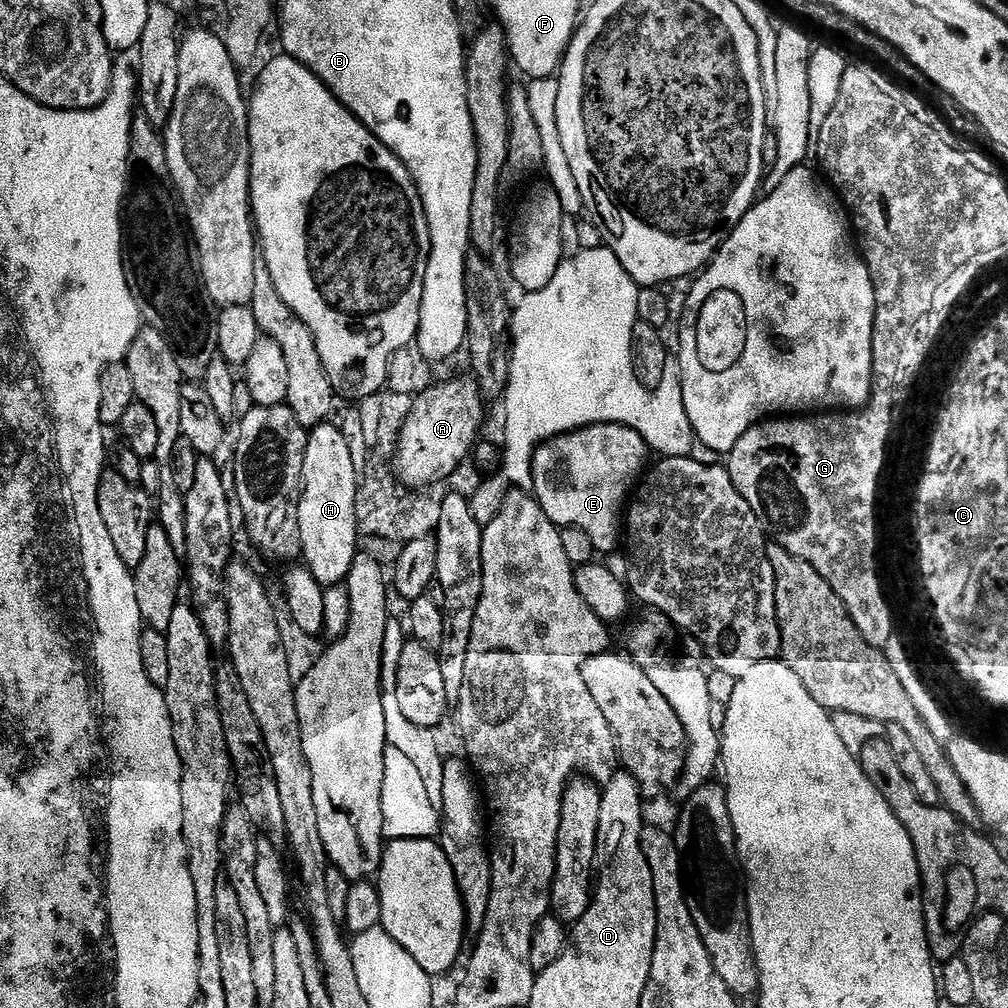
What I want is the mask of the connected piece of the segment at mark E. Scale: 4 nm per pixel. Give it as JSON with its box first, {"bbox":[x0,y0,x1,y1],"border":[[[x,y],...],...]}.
{"bbox":[531,424,650,553],"border":[[[592,424],[589,428],[577,428],[575,432],[565,432],[552,440],[545,440],[537,447],[532,456],[531,491],[544,513],[557,526],[561,529],[577,528],[585,531],[597,553],[612,552],[619,540],[621,543],[626,501],[633,495],[649,463],[648,456],[650,457],[650,449],[642,436],[621,424]]]}

